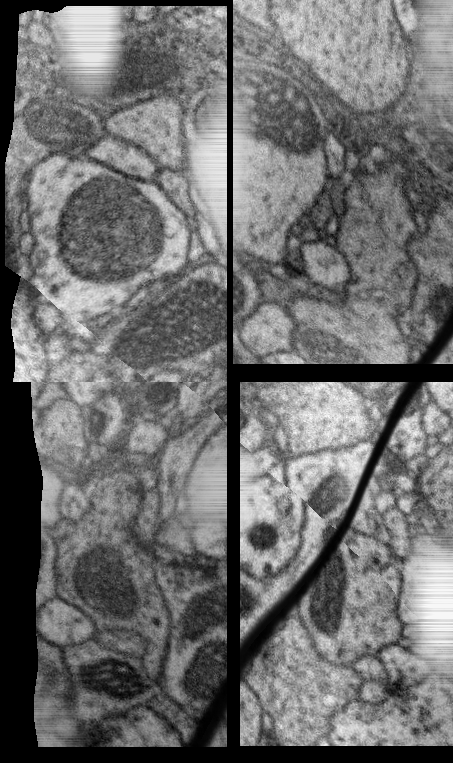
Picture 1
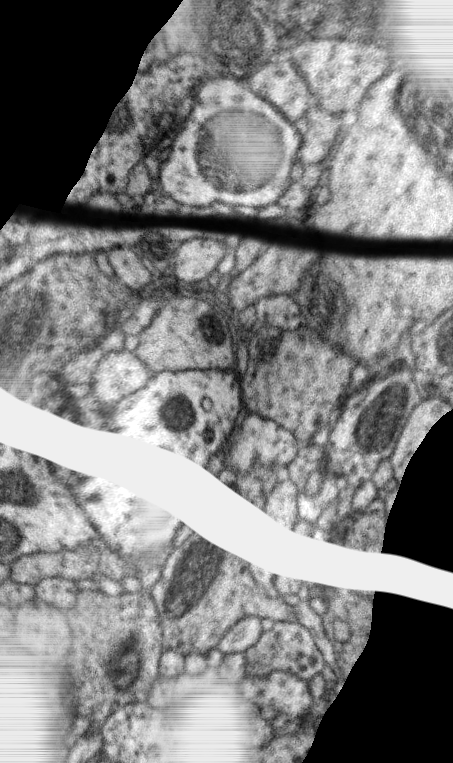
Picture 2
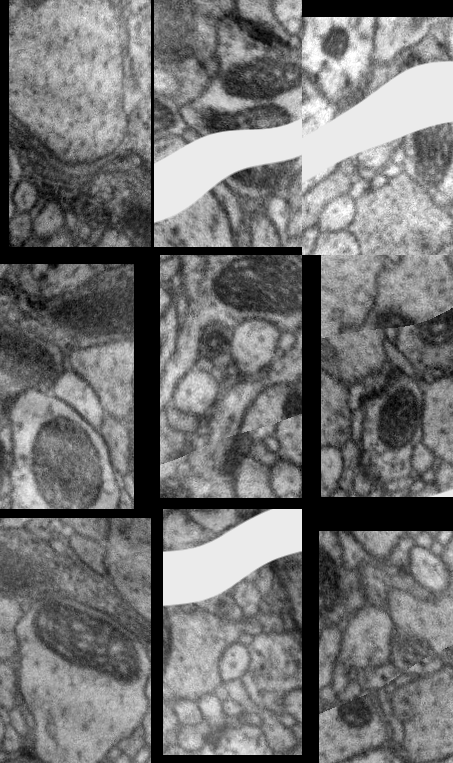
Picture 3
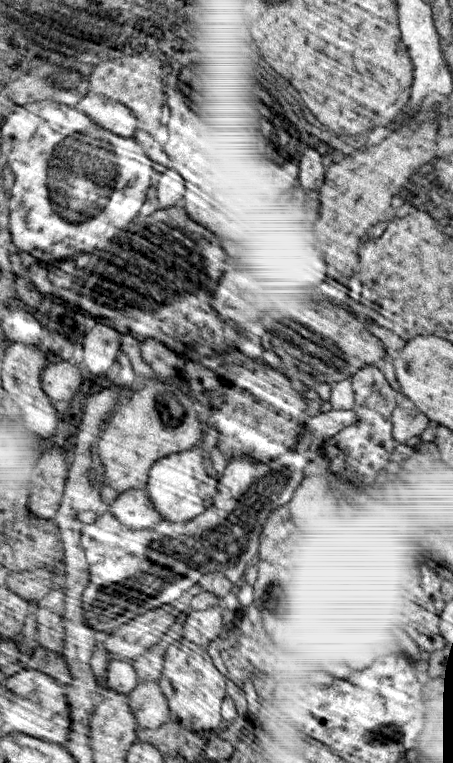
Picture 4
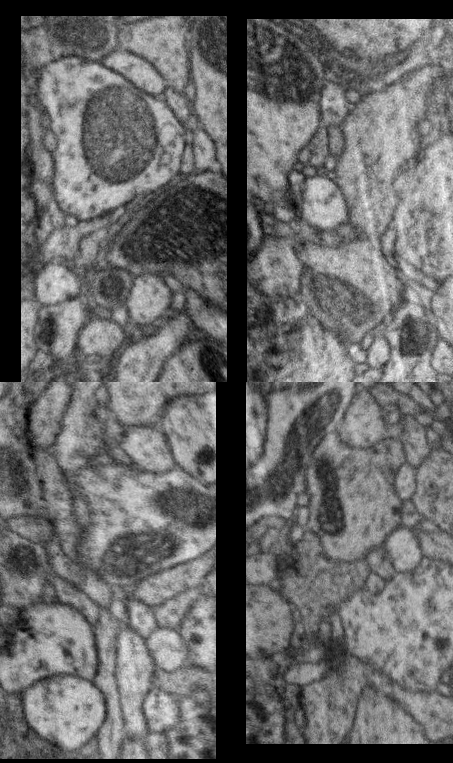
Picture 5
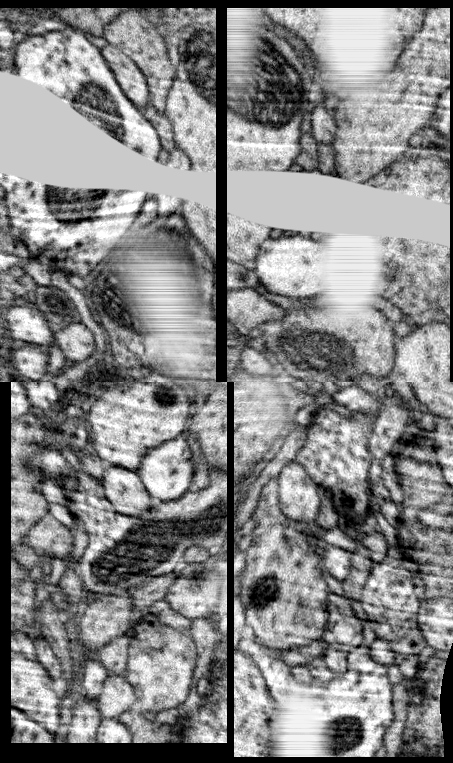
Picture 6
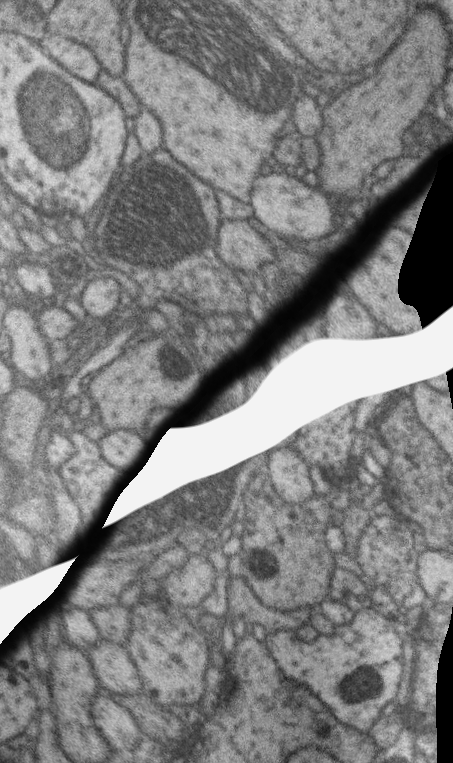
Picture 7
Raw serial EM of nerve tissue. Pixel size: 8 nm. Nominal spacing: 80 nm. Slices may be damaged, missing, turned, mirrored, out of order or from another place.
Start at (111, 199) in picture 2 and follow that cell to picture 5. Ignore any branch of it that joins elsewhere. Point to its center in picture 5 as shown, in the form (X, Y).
(54, 284)

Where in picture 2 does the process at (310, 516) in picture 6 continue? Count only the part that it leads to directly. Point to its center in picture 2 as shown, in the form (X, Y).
(282, 512)

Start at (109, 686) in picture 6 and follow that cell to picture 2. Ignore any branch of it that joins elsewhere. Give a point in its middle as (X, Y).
(0, 621)

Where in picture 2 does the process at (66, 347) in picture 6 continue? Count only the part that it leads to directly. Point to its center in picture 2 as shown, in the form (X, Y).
(196, 260)

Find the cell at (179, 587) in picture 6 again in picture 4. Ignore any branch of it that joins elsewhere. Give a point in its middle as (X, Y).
(202, 627)

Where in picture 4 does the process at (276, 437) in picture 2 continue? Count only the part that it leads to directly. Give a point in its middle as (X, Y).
(144, 569)

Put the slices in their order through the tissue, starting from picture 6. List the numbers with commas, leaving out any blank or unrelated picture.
6, 7, 4, 5, 1, 3, 2

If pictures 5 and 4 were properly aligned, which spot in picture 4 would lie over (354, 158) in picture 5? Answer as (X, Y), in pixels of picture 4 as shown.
(324, 220)

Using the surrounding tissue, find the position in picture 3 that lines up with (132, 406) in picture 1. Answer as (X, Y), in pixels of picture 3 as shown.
(185, 344)

